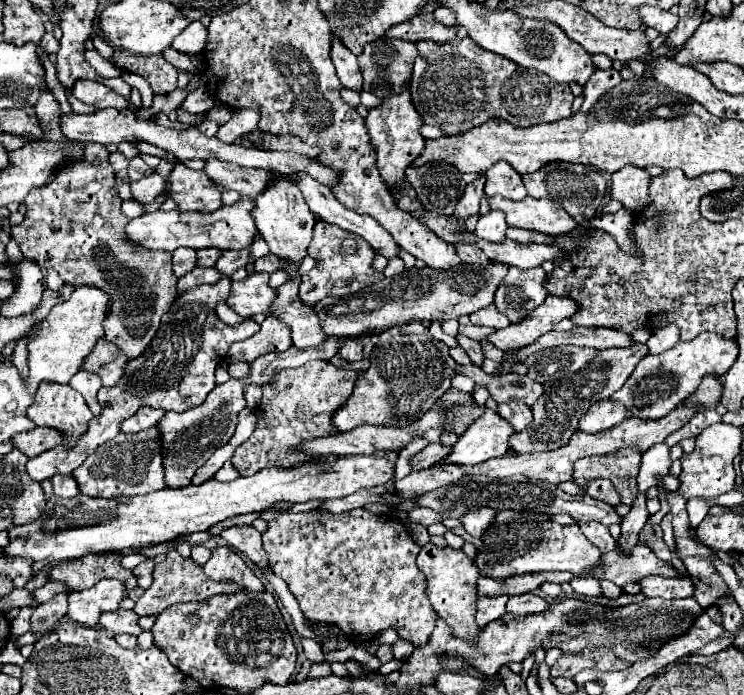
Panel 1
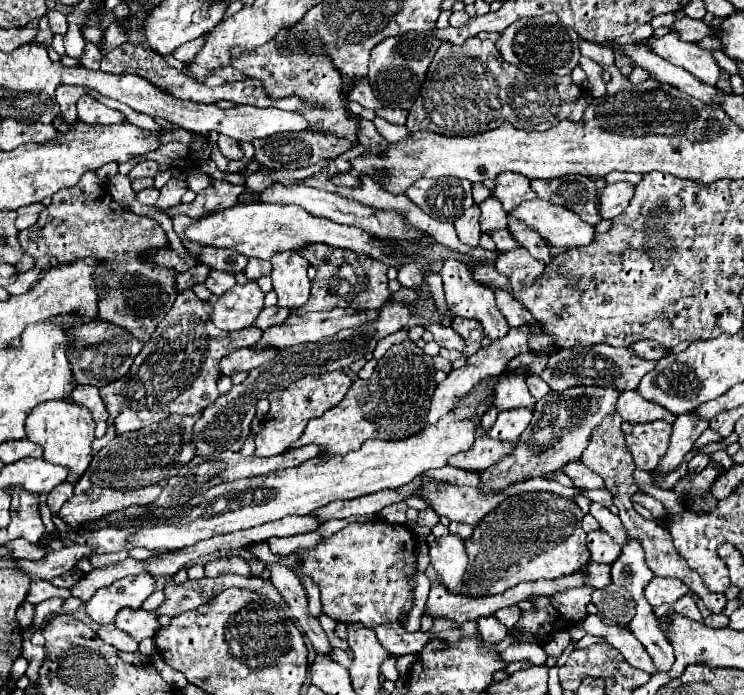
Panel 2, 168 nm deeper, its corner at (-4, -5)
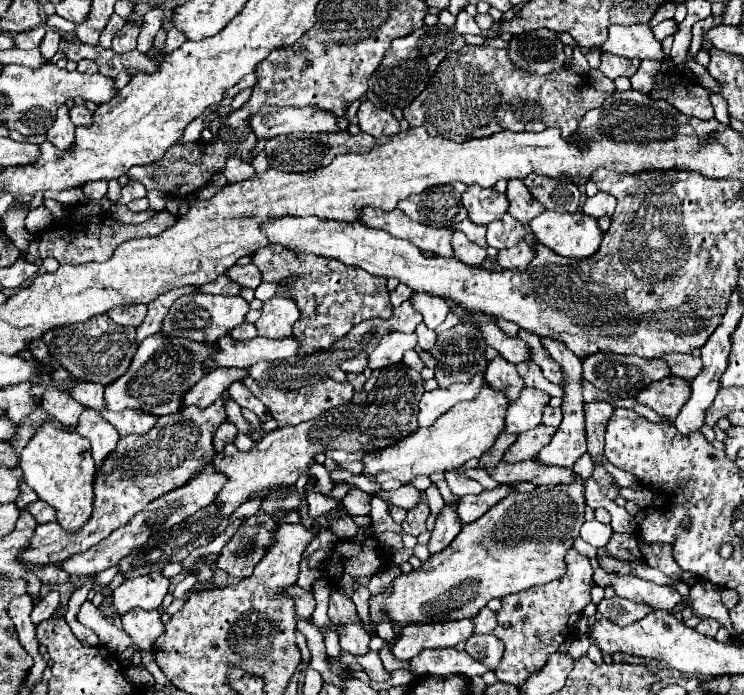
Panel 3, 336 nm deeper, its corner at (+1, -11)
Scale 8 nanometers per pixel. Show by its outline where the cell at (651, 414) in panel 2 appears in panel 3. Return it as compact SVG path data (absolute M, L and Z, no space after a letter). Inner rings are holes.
M669 375L641 389L635 401L641 405L647 405L657 415L661 415L665 421L673 423L673 419L677 417L677 411L681 411L681 407L685 405L685 399L689 399L689 387L691 387L689 381L681 383L679 377Z

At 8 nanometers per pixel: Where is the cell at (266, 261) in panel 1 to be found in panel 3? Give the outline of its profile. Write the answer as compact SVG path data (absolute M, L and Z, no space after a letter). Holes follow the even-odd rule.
M249 263L249 265L245 265L245 267L231 267L229 271L227 271L227 275L235 281L235 283L239 283L241 287L251 287L251 289L257 289L259 285L261 285L261 271L253 265L253 263Z

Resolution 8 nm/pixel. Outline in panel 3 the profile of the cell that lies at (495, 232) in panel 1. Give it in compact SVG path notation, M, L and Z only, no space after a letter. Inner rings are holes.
M473 185L463 193L463 205L475 225L489 225L491 221L501 219L505 215L507 197L497 193L493 187L483 189Z

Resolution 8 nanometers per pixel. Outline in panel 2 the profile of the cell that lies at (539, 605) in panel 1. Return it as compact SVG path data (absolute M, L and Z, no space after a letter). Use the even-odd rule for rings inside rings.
M510 605L510 607L498 609L498 611L494 613L494 617L510 629L510 627L520 619L520 613L522 613L522 611L520 611L520 607L518 607L518 605Z

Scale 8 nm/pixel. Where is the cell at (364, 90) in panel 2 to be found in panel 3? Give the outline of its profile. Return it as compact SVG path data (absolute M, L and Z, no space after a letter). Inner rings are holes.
M361 101L361 107L357 111L359 127L361 131L381 137L381 135L393 135L399 131L399 121L385 109L371 105L369 101Z

